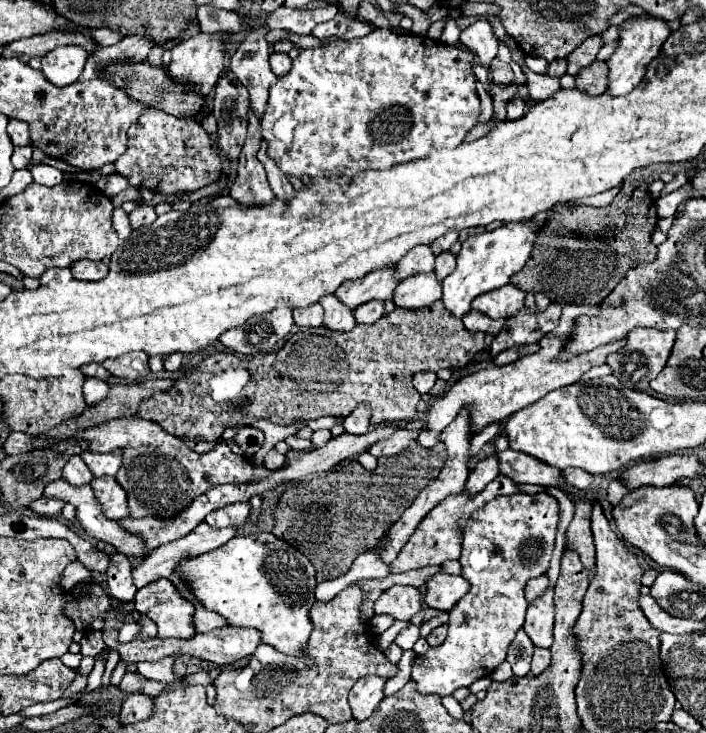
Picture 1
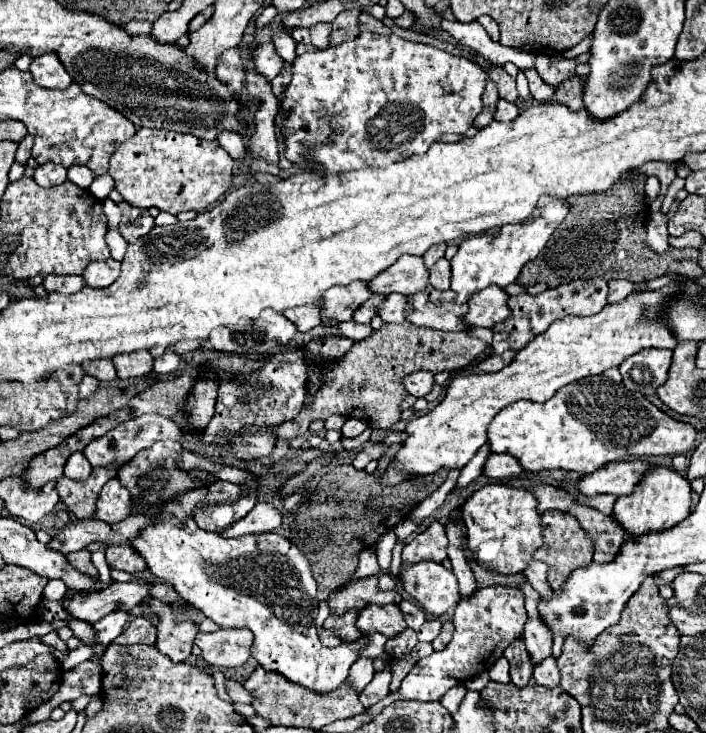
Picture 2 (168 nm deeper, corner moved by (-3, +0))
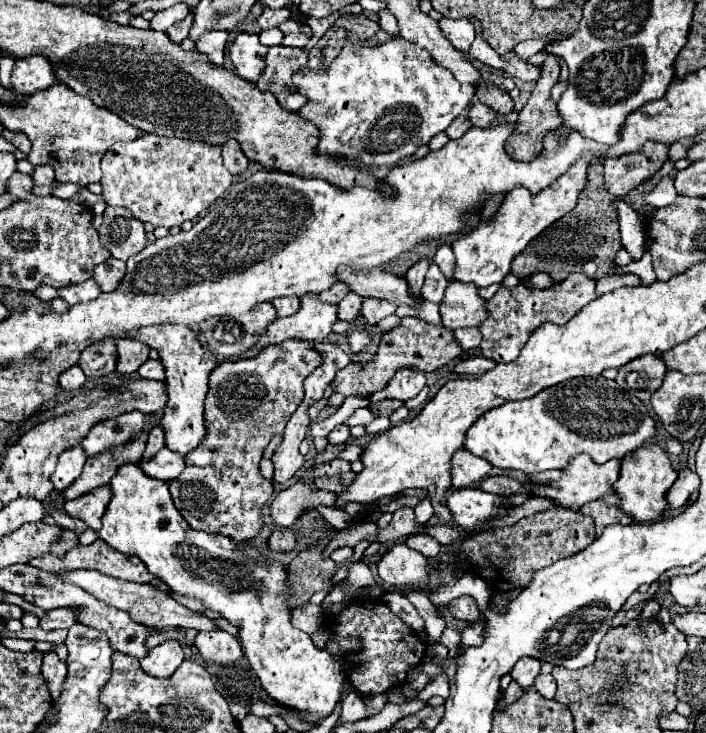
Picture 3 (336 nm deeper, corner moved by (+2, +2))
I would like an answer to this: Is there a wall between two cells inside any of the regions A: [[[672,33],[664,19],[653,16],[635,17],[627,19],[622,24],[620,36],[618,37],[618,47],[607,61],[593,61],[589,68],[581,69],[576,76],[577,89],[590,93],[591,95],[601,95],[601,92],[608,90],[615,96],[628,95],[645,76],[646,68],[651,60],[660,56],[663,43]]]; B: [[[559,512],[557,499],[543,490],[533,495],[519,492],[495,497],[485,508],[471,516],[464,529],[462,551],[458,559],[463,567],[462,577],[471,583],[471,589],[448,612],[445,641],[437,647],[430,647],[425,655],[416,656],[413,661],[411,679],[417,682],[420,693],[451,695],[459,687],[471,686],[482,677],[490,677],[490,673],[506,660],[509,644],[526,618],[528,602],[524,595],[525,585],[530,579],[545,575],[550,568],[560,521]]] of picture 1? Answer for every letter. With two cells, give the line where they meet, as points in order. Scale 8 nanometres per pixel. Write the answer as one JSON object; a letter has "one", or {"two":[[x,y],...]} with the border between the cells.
{"A":{"two":[[606,61],[608,68],[606,89]]},"B":"one"}

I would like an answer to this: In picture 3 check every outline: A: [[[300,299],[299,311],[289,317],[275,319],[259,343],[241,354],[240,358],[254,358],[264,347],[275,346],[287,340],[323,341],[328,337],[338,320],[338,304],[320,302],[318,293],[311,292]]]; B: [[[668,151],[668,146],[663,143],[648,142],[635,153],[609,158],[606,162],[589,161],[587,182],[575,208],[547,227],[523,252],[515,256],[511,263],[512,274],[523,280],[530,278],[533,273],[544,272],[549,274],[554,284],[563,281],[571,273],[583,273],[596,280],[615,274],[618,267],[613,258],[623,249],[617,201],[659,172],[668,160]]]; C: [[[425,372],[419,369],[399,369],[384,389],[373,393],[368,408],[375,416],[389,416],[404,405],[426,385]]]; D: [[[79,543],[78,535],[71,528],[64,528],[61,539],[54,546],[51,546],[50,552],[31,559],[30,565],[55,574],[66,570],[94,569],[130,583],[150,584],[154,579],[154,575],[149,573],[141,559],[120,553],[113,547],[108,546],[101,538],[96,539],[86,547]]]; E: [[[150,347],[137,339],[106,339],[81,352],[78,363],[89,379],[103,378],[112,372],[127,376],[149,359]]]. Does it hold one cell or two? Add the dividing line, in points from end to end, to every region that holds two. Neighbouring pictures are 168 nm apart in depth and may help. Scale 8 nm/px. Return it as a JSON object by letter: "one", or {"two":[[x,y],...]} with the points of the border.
{"A":"one","B":{"two":[[604,162],[602,174],[604,186],[610,192],[620,197]]},"C":{"two":[[372,402],[386,398],[397,399],[403,402]]},"D":{"two":[[79,545],[74,546],[60,557],[54,556],[49,552]]},"E":{"two":[[116,341],[116,356],[116,371]]}}

